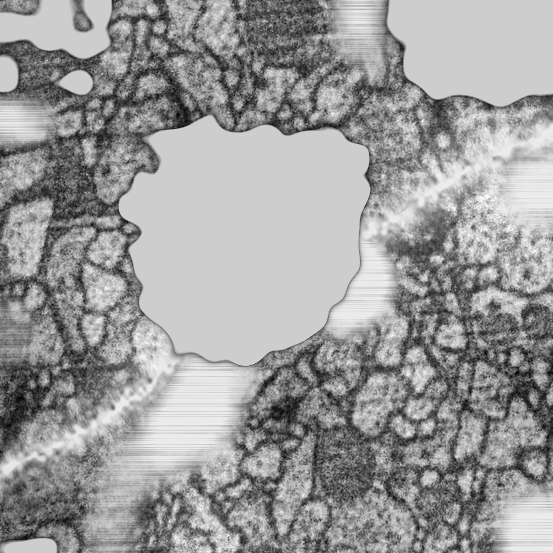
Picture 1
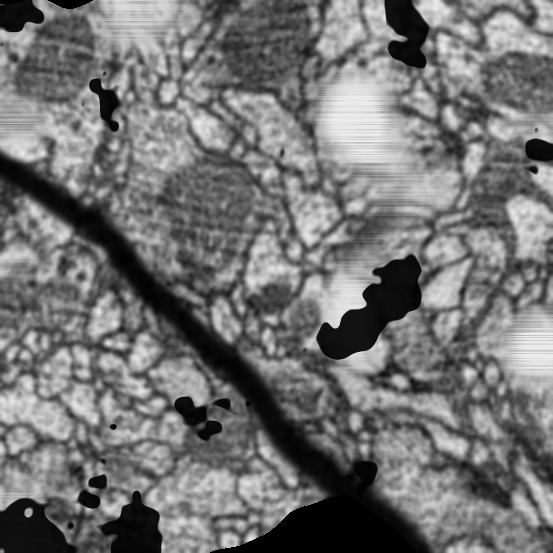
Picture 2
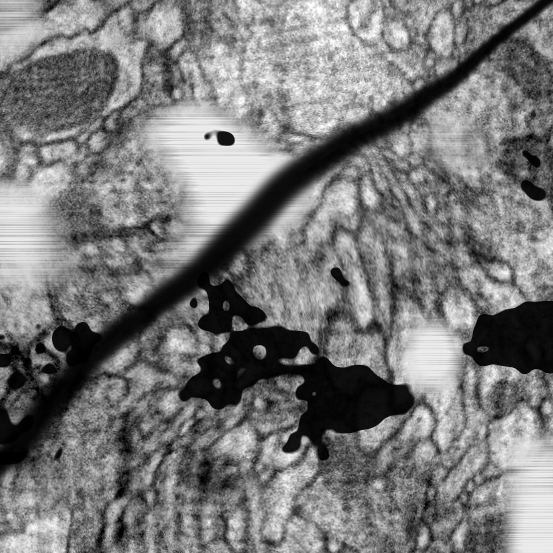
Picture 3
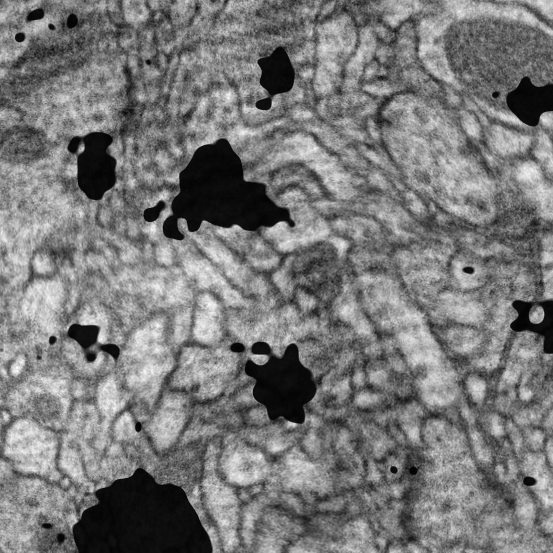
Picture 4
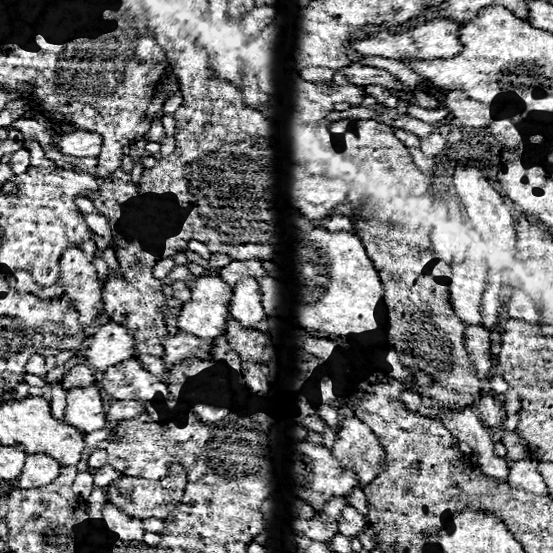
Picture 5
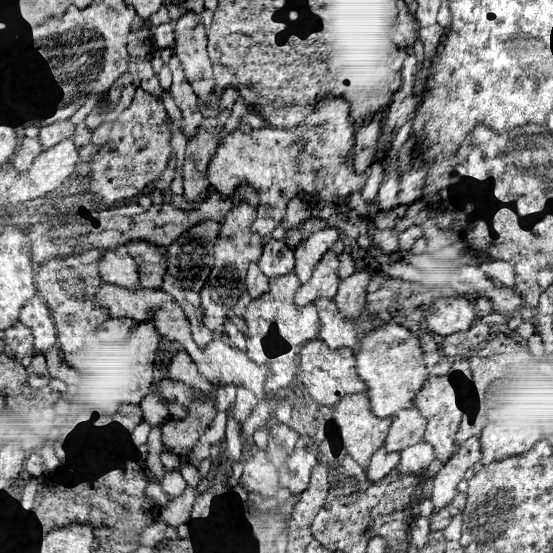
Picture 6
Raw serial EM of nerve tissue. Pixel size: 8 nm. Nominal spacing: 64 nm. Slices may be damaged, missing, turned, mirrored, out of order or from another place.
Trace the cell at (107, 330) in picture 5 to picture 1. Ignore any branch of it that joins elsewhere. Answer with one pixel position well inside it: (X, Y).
(450, 333)

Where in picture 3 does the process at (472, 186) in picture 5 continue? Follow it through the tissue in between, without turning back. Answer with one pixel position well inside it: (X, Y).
(22, 301)

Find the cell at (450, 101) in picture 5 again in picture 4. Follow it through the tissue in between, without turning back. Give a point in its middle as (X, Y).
(503, 142)

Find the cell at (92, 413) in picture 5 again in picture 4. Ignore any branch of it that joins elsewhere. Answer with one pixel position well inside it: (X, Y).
(71, 462)

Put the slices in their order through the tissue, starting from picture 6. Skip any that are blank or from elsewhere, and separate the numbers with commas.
6, 3, 4, 1, 2, 5

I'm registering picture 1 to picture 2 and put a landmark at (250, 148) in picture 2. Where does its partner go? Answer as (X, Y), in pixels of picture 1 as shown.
(291, 118)

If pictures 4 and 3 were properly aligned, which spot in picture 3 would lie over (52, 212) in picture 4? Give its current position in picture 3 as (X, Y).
(488, 227)

